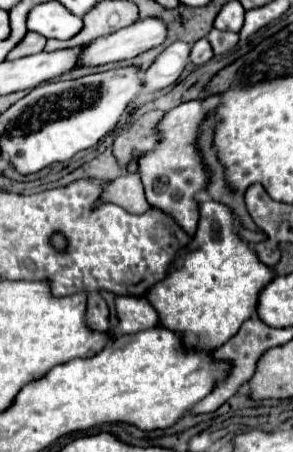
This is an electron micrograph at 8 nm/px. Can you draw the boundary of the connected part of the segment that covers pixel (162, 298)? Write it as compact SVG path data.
M215 200L201 202L201 218L193 242L177 254L169 278L157 282L145 296L159 312L159 324L181 334L185 346L219 348L241 324L257 314L261 290L275 278L275 270L263 264L255 250L237 234L235 212Z

